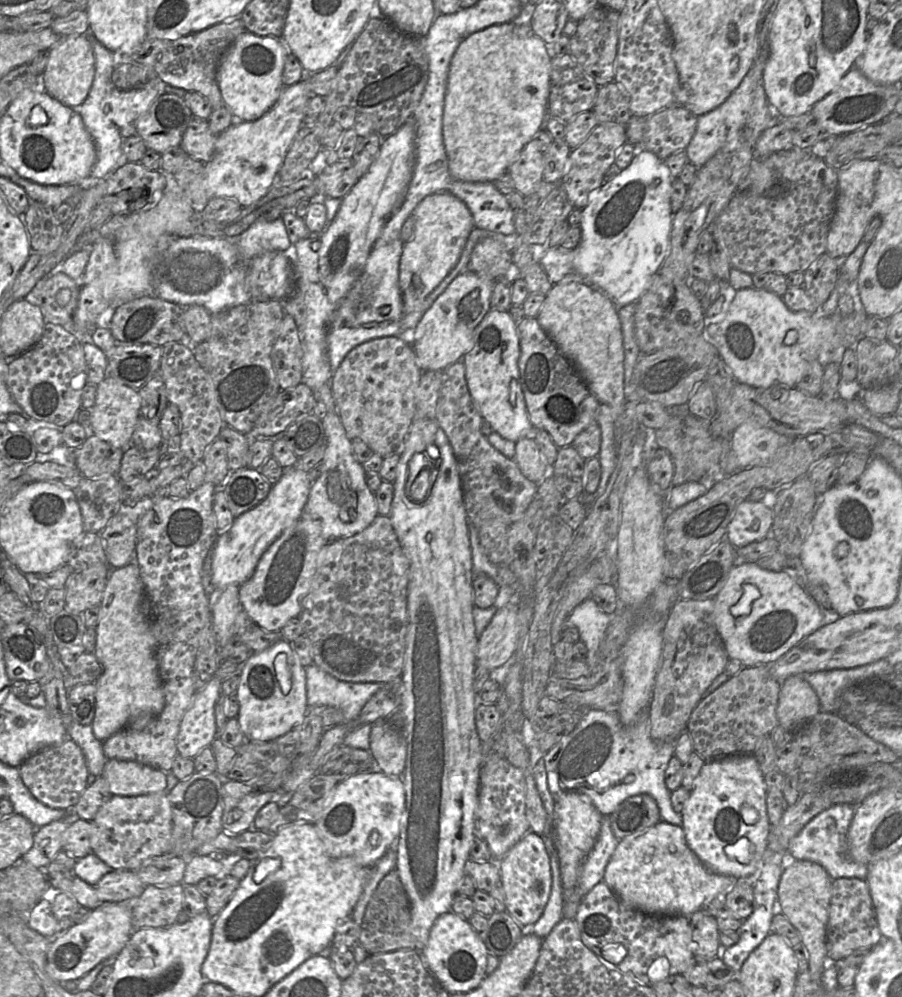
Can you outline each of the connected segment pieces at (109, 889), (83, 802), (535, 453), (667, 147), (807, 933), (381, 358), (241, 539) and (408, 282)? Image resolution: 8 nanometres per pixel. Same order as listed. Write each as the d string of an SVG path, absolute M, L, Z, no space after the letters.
M112 870L94 886L101 902L124 902L140 897L146 885L132 870Z
M98 777L93 784L86 787L78 802L71 809L71 814L81 820L92 821L100 808L112 796L106 780Z
M525 436L515 442L513 459L521 473L530 481L540 483L546 476L546 465L539 448L531 436Z
M673 104L647 118L646 131L637 146L652 152L661 160L686 150L692 140L698 117L685 107Z
M797 860L784 869L777 891L777 912L782 913L800 934L809 954L809 972L815 981L821 981L826 965L826 927L829 915L832 879L818 863Z
M395 336L376 338L364 342L352 349L341 362L337 370L333 372L331 379L333 398L338 409L341 422L349 439L361 439L371 448L374 453L379 454L383 459L391 454L398 454L400 456L404 440L410 430L411 424L415 417L415 394L420 382L422 372L423 371L417 366L416 355L412 345L406 342L404 338Z
M295 467L284 469L279 481L271 487L267 497L251 510L234 519L231 527L220 532L213 546L211 581L217 590L230 585L240 586L249 580L268 547L282 532L299 520L310 492L308 472Z
M449 192L425 197L414 209L415 226L411 239L404 243L399 265L399 285L403 313L419 309L425 298L457 264L471 231L475 228L466 204Z

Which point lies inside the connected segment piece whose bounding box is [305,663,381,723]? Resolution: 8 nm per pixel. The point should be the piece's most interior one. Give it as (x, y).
(349, 698)

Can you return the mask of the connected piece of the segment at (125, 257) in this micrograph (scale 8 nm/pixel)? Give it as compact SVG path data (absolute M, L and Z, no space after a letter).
M304 78L297 84L294 84L288 87L284 87L276 104L262 117L260 117L259 119L255 121L249 121L249 122L235 121L229 128L227 128L224 132L222 132L220 135L217 136L217 139L215 142L215 148L214 148L214 155L209 162L205 163L204 171L202 175L197 177L187 187L179 187L173 175L166 174L167 185L163 192L163 196L160 199L160 202L155 206L153 206L153 204L150 203L146 205L143 209L140 209L130 214L126 214L127 218L125 220L125 224L118 230L116 238L115 238L115 242L114 242L114 248L115 248L115 253L116 253L116 273L113 275L109 275L105 279L105 282L102 288L103 297L108 302L108 306L109 306L108 315L111 314L113 311L115 311L116 308L118 308L120 305L126 302L129 302L131 300L134 300L134 299L137 299L143 296L153 295L153 286L152 286L152 261L153 259L168 246L168 244L171 242L172 239L174 239L174 233L175 231L177 231L177 228L179 228L184 221L188 220L193 213L202 212L205 206L207 205L207 203L212 198L218 198L218 197L229 198L229 199L236 200L242 207L248 207L258 202L261 198L263 198L269 192L270 188L272 187L273 180L284 162L287 151L289 150L296 134L298 133L300 128L303 126L303 119L305 117L306 107L307 107L308 101L311 96L312 96L312 93L309 90L309 84L307 81L304 80Z

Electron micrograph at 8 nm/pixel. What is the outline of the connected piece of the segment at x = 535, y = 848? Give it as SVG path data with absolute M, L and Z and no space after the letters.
M529 831L501 859L500 885L505 892L506 911L521 926L534 925L549 900L552 886L550 856L544 837Z

